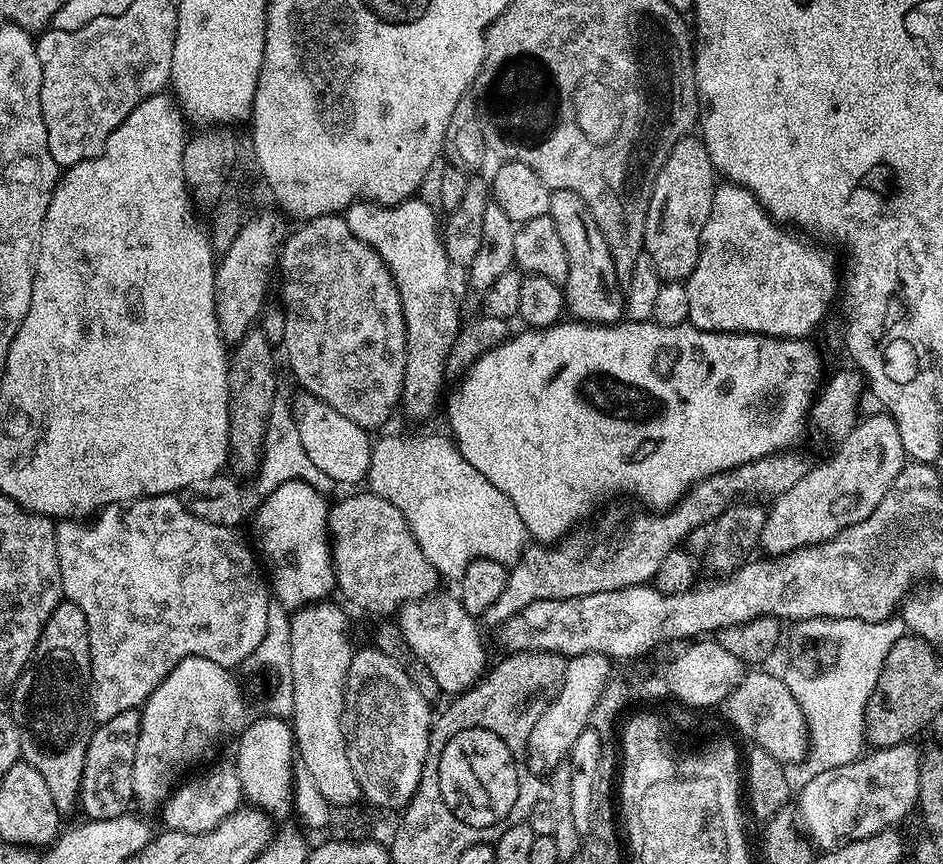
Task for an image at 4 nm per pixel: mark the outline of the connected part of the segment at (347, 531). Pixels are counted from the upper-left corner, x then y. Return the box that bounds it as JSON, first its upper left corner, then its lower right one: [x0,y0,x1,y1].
[328,490,438,618]

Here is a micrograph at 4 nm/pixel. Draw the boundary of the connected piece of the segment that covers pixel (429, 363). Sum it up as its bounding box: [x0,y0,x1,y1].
[343,198,462,420]

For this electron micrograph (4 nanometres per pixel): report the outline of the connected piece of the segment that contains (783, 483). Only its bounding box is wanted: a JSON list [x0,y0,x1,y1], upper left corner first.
[483,450,813,626]

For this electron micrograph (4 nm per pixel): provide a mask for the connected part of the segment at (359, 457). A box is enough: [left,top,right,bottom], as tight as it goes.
[292,394,373,485]

